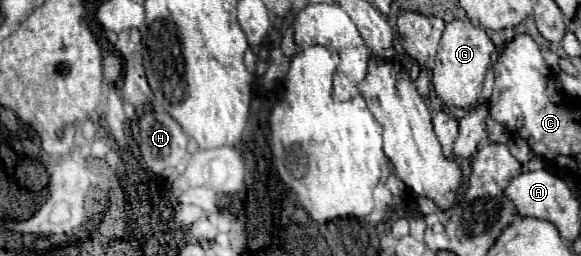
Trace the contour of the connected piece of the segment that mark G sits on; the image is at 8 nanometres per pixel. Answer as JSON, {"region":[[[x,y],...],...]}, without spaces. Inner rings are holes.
{"region":[[[453,20],[445,24],[439,48],[437,48],[437,64],[433,68],[433,86],[437,96],[447,104],[447,106],[457,106],[457,108],[469,108],[477,102],[481,94],[481,86],[487,74],[487,68],[491,66],[491,52],[495,50],[493,42],[489,36],[473,26],[471,22],[463,20]]]}

